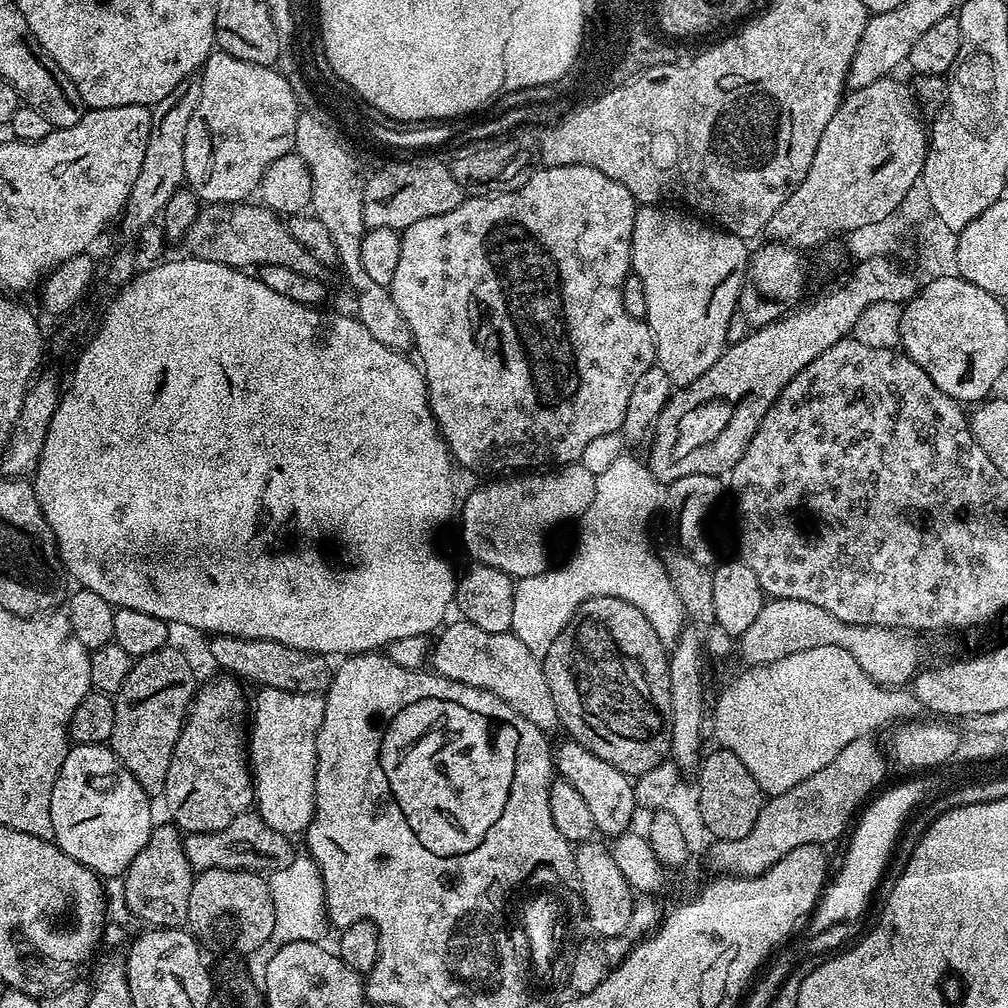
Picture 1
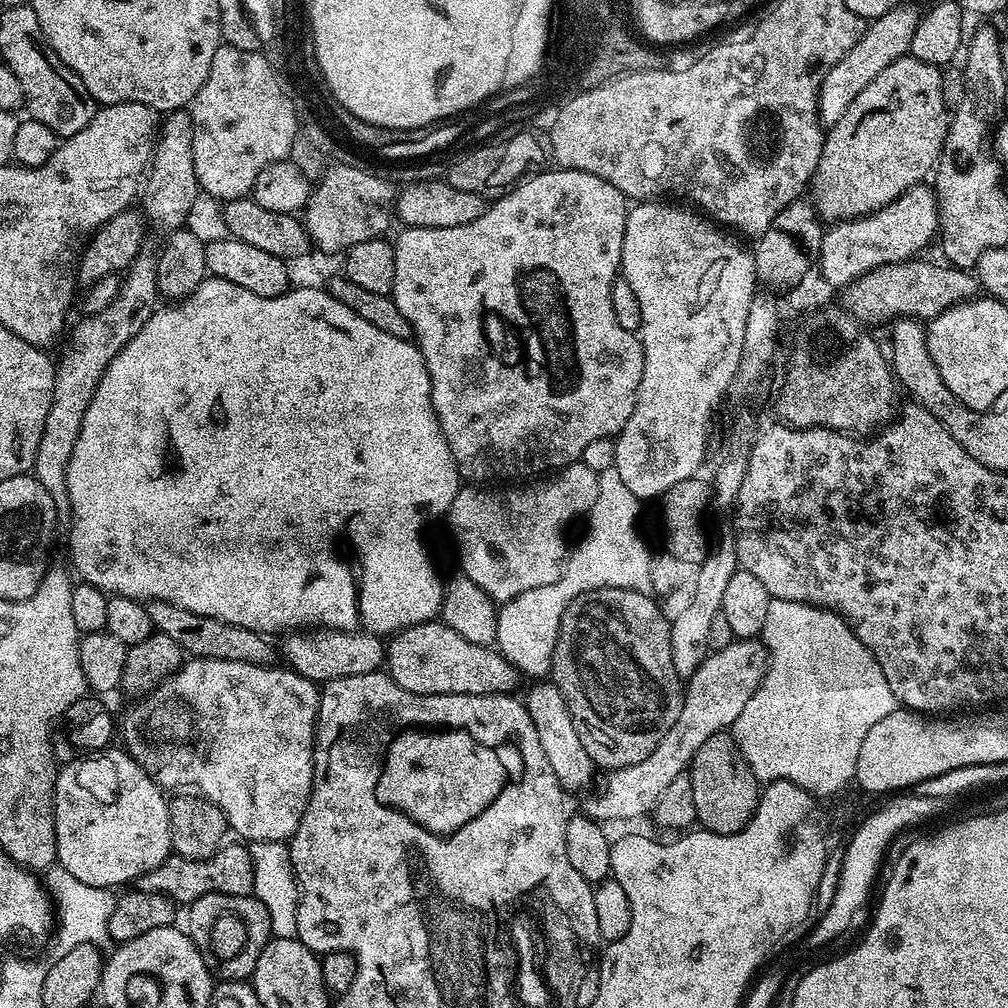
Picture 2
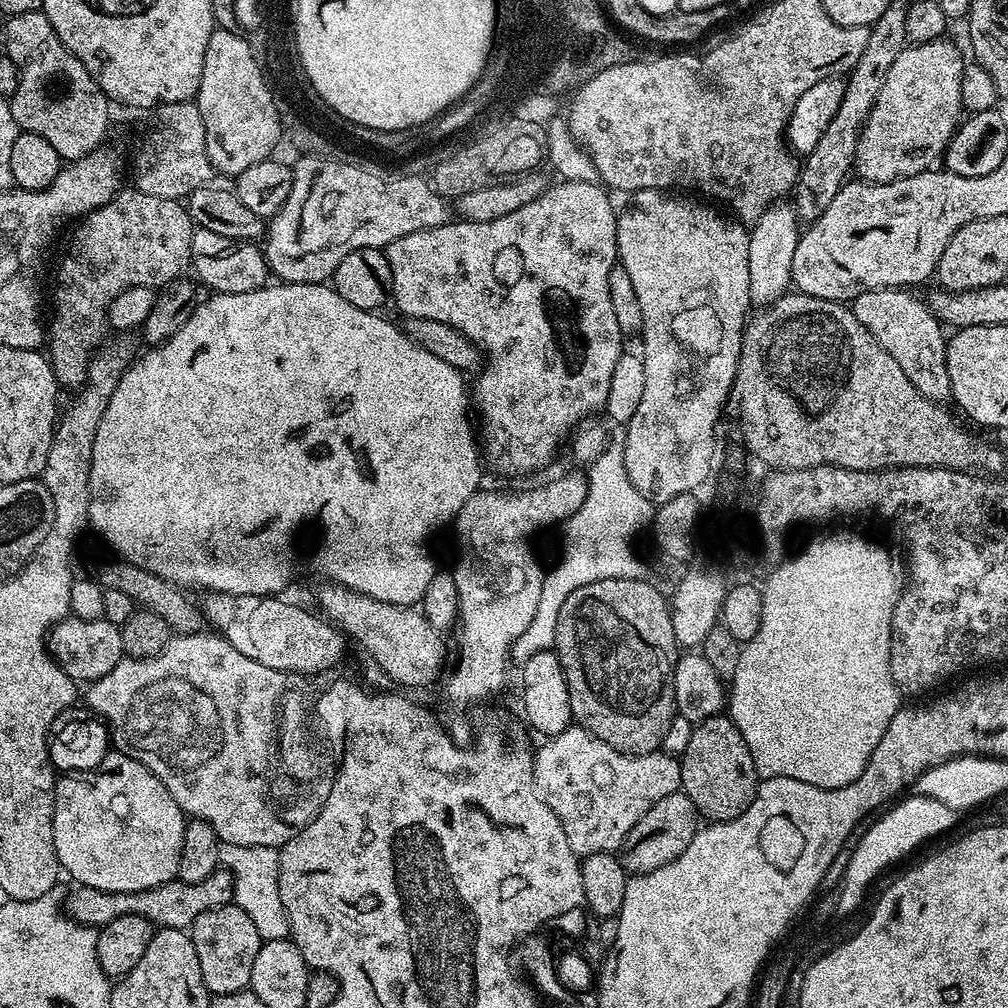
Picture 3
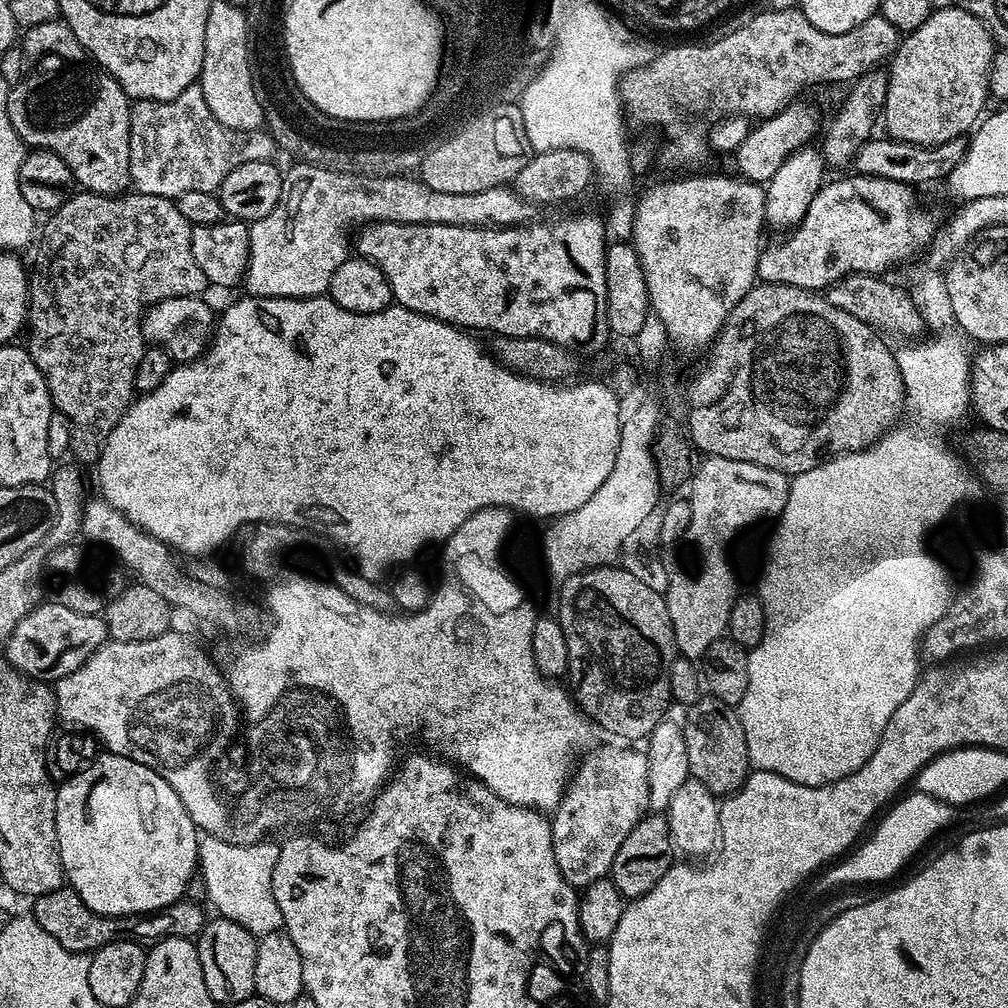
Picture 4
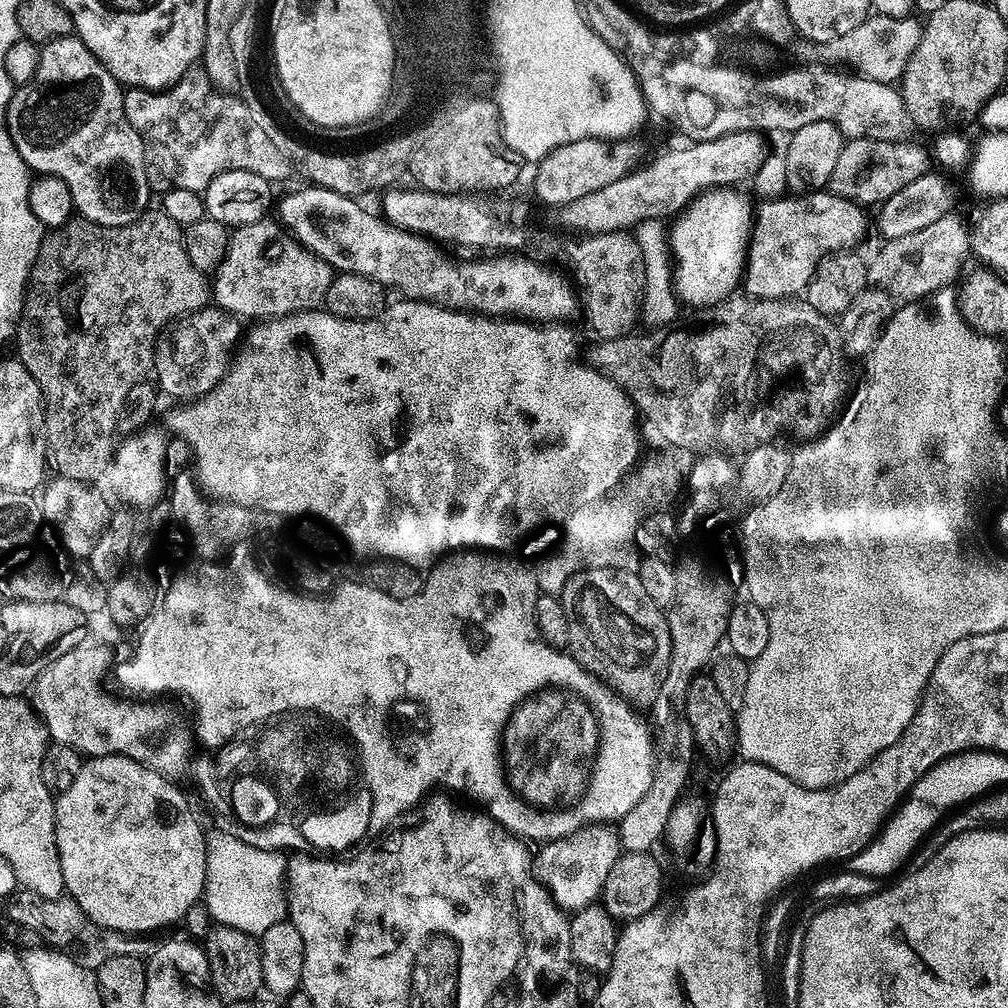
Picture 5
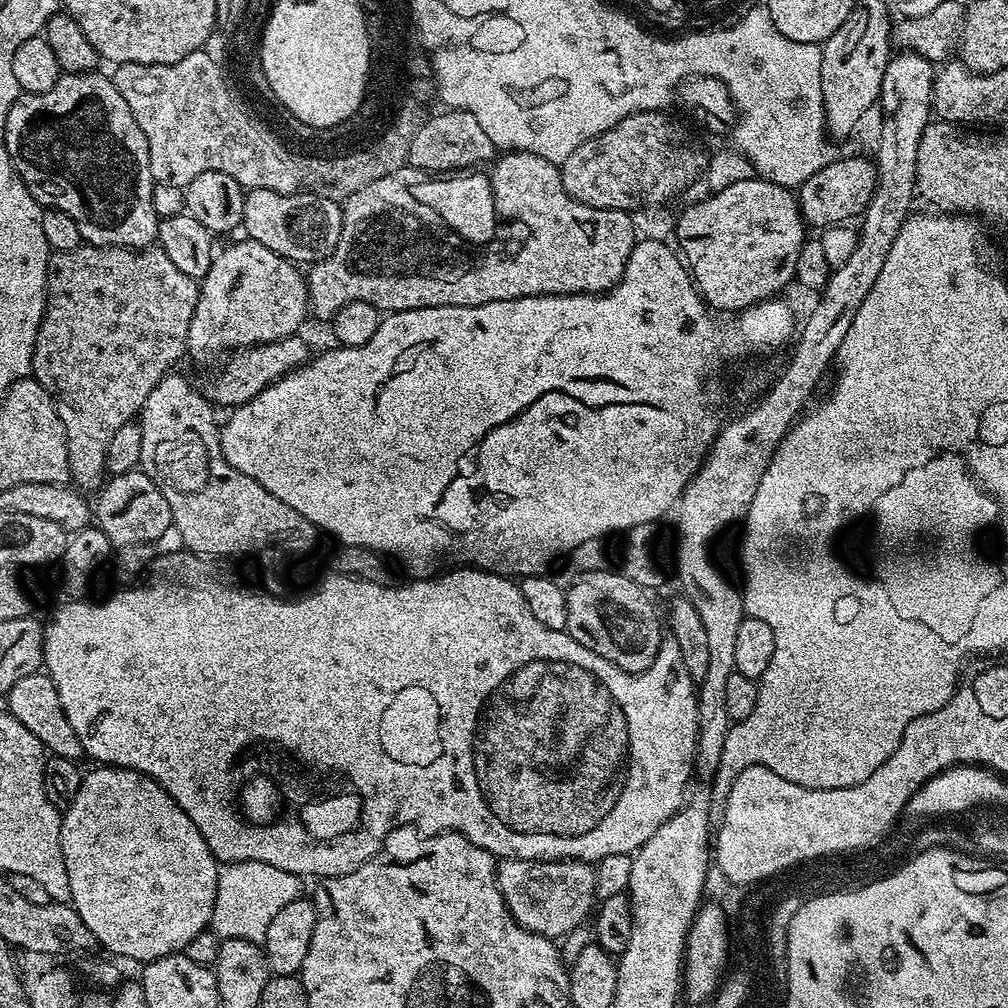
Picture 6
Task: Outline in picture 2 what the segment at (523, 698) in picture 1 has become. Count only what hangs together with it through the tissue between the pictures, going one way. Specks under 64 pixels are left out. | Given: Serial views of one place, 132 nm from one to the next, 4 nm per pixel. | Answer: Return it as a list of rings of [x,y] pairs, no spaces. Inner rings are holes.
[[[439,619],[415,624],[395,633],[386,644],[386,671],[394,682],[398,682],[398,686],[402,686],[402,690],[410,690],[414,694],[508,694],[513,691],[518,677],[516,665],[500,655],[495,647],[468,642],[462,634],[458,634],[458,630],[450,630],[450,626]]]

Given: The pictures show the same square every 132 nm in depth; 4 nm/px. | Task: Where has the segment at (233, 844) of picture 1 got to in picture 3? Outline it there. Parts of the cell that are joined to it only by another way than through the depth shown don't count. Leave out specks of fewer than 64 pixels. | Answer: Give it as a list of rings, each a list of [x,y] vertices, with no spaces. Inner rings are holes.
[[[218,870],[202,882],[191,884],[177,878],[162,886],[154,886],[150,890],[142,890],[134,894],[114,894],[83,886],[76,886],[73,889],[73,892],[69,891],[66,896],[67,915],[77,923],[88,925],[95,930],[103,928],[104,925],[126,914],[146,918],[157,929],[183,928],[188,930],[198,918],[198,914],[206,914],[206,910],[214,910],[218,906],[233,903],[234,882],[231,872]]]

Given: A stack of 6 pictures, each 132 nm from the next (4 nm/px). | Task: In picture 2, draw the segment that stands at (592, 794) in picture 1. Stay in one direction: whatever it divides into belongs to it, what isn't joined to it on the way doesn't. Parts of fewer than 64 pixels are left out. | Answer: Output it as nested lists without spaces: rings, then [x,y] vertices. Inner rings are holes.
[[[551,682],[533,684],[536,685],[522,696],[530,714],[530,722],[534,722],[534,730],[538,730],[538,742],[542,742],[542,751],[550,761],[550,770],[554,770],[565,793],[572,794],[575,788],[582,787],[587,780],[592,780],[598,775],[596,763],[590,758],[590,754],[586,754],[586,746],[582,746],[582,738],[578,738],[578,730],[574,730],[566,698],[562,698],[562,690],[558,690],[558,686]]]

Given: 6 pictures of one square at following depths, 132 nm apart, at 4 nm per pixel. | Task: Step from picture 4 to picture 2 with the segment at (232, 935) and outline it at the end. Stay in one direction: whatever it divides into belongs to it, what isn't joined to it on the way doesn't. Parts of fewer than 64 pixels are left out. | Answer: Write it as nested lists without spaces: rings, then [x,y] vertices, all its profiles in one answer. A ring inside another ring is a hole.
[[[217,892],[202,894],[202,898],[198,898],[192,904],[187,905],[186,912],[188,912],[186,931],[201,950],[207,949],[207,944],[212,940],[212,931],[215,930],[216,923],[223,916],[237,916],[244,923],[244,932],[248,937],[245,938],[240,953],[237,956],[230,957],[229,960],[220,960],[214,964],[215,971],[217,973],[220,971],[219,975],[224,978],[236,978],[241,974],[250,974],[258,962],[258,954],[262,954],[262,950],[267,946],[268,941],[273,939],[270,914],[266,910],[266,906],[262,906],[262,902],[256,899],[255,895],[227,896]]]

